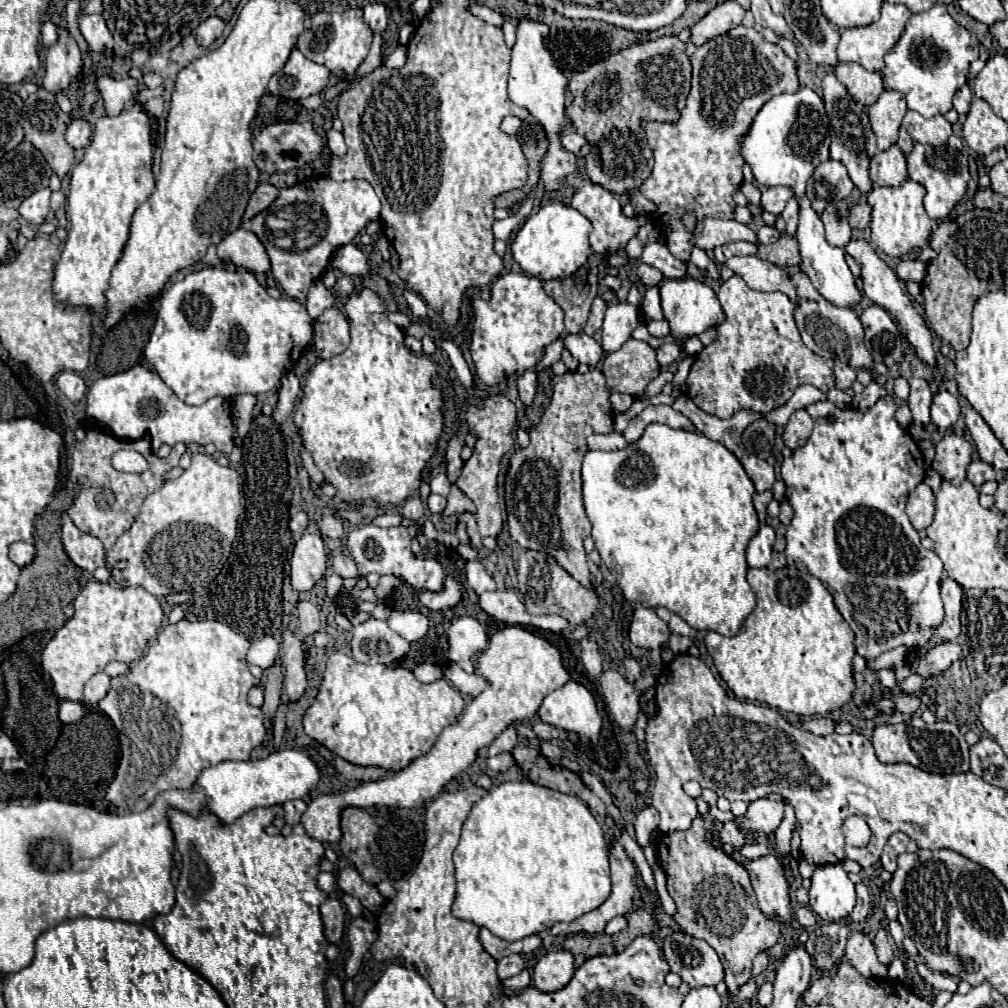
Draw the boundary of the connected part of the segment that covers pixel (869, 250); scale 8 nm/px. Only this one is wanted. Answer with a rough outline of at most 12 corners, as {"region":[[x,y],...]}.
{"region":[[863,238],[845,252],[863,292],[897,318],[923,362],[935,366],[933,332],[895,272]]}

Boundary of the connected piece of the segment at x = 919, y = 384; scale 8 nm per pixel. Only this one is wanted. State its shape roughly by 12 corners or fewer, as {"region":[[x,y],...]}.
{"region":[[907,347],[898,373],[911,386],[909,408],[913,422],[929,424],[931,390],[925,378],[911,372],[914,352]]}

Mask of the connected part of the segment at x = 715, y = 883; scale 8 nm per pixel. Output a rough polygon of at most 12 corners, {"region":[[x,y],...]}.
{"region":[[713,818],[665,834],[675,922],[705,940],[729,994],[777,944]]}

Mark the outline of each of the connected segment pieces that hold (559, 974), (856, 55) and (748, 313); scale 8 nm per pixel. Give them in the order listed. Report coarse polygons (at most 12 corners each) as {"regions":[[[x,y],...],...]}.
{"regions":[[[567,950],[545,954],[533,968],[533,986],[555,992],[573,978]],[[883,2],[879,22],[839,30],[839,62],[881,72],[911,12]],[[733,274],[725,322],[687,396],[717,418],[765,416],[801,384],[835,386],[785,294]]]}

